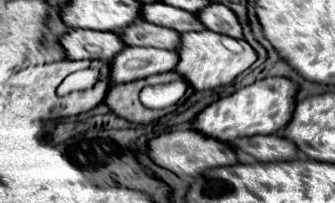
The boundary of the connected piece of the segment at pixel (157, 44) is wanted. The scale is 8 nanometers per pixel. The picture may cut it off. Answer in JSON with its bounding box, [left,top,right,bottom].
[120,20,180,50]

